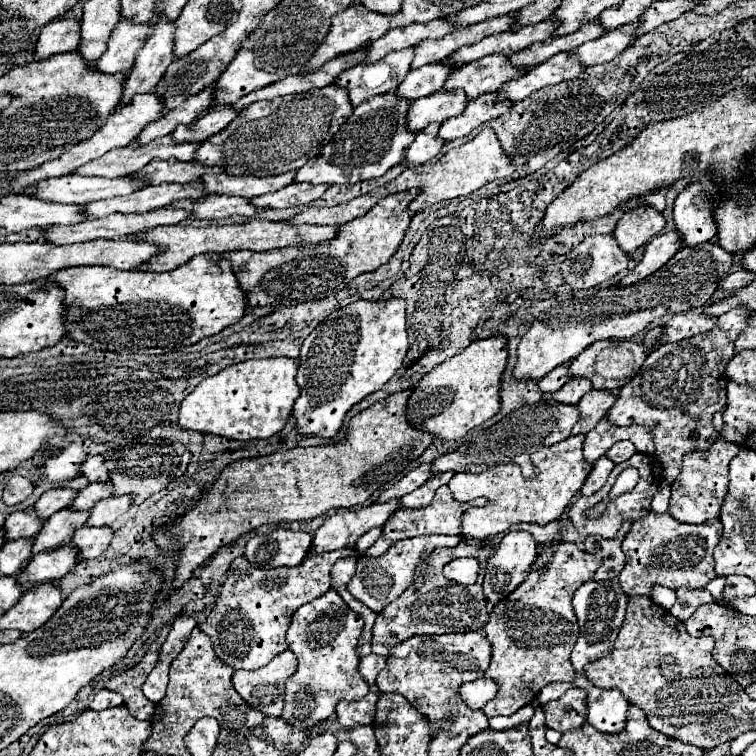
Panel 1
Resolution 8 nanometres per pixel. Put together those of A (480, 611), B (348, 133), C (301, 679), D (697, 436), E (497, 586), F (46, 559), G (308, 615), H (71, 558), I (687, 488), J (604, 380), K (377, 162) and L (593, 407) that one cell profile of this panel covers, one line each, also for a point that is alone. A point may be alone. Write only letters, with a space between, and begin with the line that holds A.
A
B K
C G
D
E
F H
I
J
L

